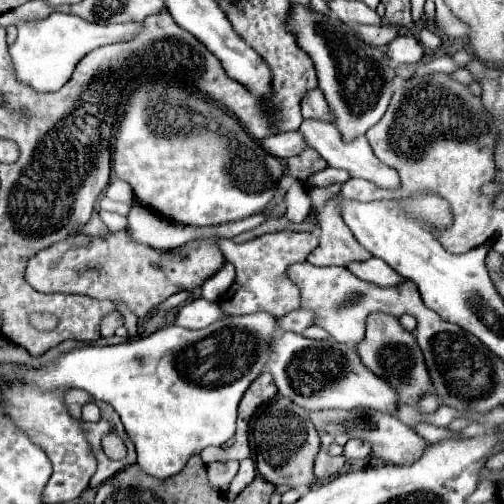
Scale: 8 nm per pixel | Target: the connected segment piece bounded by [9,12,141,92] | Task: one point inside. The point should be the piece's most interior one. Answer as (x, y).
(43, 57)

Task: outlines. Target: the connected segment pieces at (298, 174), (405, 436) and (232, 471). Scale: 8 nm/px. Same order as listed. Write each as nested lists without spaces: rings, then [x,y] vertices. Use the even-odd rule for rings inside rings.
[[[305,148],[301,154],[287,160],[289,174],[299,182],[305,182],[311,174],[315,174],[323,168],[327,168],[327,162],[323,158],[319,158],[319,154],[315,154],[315,150],[311,150],[311,148]]]
[[[363,408],[359,410],[317,410],[317,412],[309,412],[309,420],[317,428],[317,432],[327,432],[333,436],[347,434],[349,438],[369,442],[371,452],[387,464],[409,466],[417,458],[421,458],[423,450],[429,446],[423,438],[419,438],[409,426],[399,422],[395,416],[377,412],[377,410],[363,410]]]
[[[237,461],[213,462],[207,466],[207,478],[215,490],[226,492],[238,470],[239,462]]]

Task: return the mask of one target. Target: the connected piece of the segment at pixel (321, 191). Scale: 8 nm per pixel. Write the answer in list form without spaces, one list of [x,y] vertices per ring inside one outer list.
[[[334,184],[328,187],[314,187],[309,190],[308,194],[312,201],[312,212],[320,212],[322,205],[327,203],[332,197],[341,191],[341,184]]]

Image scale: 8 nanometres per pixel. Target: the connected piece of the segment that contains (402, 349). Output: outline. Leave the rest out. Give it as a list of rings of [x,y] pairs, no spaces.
[[[375,312],[367,318],[367,332],[365,338],[357,344],[357,354],[361,362],[367,366],[367,370],[371,370],[375,376],[379,376],[381,380],[385,380],[397,390],[401,404],[415,406],[423,394],[435,390],[415,336],[407,332],[399,324],[399,320],[391,314]]]

